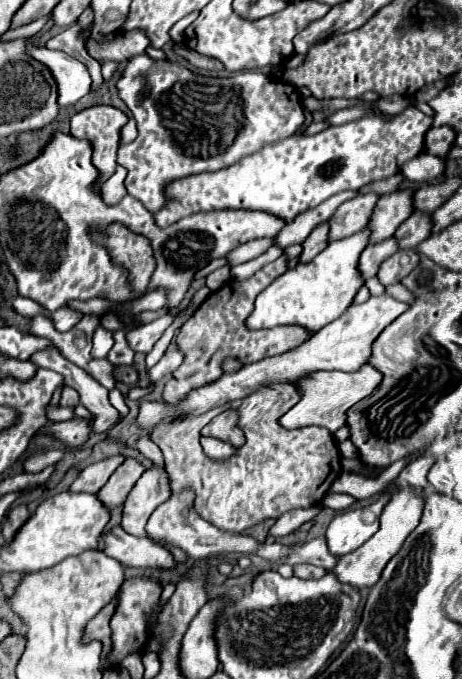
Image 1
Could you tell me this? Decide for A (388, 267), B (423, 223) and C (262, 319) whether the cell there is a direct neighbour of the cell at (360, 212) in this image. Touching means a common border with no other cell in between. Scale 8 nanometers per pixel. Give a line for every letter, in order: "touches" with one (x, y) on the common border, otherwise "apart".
A: apart
B: apart
C: touches (348, 235)

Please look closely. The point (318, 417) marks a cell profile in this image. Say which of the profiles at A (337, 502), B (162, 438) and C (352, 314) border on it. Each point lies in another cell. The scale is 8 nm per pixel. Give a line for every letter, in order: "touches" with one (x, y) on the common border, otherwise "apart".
A: apart
B: touches (303, 425)
C: touches (332, 370)

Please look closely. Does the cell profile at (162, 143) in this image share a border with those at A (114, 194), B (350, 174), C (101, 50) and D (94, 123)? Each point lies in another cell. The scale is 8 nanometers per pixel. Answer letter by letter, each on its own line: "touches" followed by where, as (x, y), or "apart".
A: touches (125, 177)
B: touches (218, 169)
C: touches (135, 55)
D: touches (116, 154)

